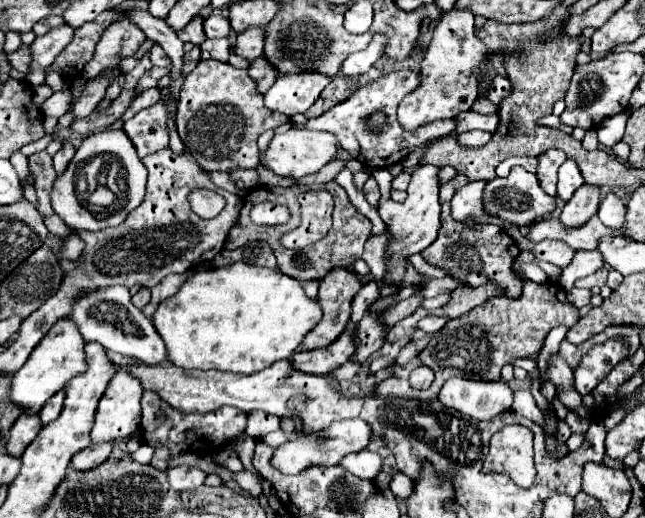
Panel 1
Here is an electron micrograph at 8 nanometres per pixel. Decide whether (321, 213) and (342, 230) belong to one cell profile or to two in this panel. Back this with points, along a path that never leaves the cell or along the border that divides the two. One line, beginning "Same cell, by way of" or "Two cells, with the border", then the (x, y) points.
Two cells, with the border (302, 249), (326, 237), (331, 225), (333, 225), (333, 196), (330, 194), (330, 191), (320, 189)

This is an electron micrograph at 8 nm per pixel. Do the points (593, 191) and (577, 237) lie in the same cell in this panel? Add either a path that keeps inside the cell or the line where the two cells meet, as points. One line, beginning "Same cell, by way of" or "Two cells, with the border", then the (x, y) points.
Two cells, with the border (559, 220), (567, 229), (581, 228), (592, 216), (597, 215)

